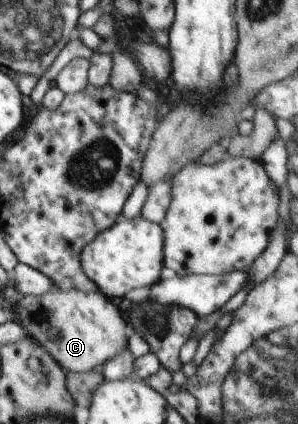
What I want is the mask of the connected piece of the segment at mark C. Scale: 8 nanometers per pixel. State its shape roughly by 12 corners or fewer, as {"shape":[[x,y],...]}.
{"shape":[[18,296],[16,320],[66,372],[128,349],[110,298]]}

